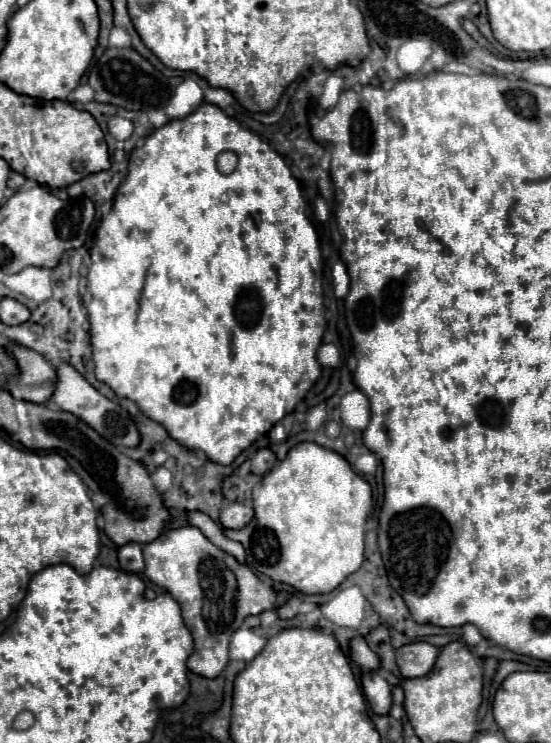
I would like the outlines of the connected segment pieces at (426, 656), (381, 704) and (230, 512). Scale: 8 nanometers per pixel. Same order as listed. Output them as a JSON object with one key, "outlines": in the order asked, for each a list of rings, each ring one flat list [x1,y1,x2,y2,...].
{"outlines":[[[424,641,408,643,396,649,396,663,398,663,402,677,406,679,426,675,432,669,436,657,438,657,438,649]],[[364,671,362,673,362,689,370,709,378,715,386,715,392,705,390,685,378,671]],[[228,503,220,513,222,527,244,529,254,519,254,509,250,503]]]}

